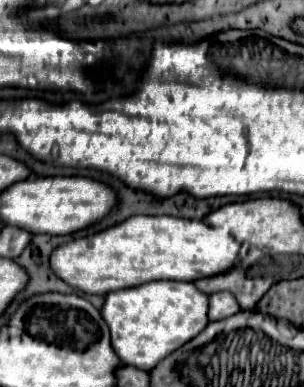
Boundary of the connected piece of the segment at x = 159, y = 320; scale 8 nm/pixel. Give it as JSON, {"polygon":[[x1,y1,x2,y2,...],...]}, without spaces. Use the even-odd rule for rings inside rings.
{"polygon":[[150,281,138,287,118,289,104,295,102,319,110,329,112,349,122,363,150,371,168,351,192,339,208,323,208,295,196,291,188,281]]}

